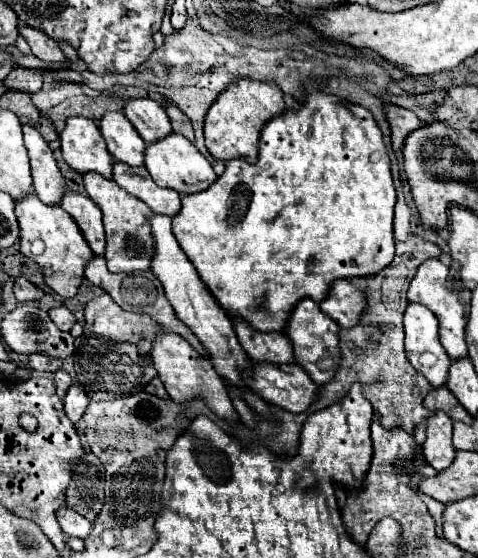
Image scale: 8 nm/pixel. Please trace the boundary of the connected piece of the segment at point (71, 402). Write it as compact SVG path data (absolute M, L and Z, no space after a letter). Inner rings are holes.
M71 385L69 387L69 391L67 391L67 397L65 397L65 413L67 413L67 417L73 421L73 423L77 423L81 417L83 417L83 413L85 413L85 407L87 407L87 395L85 395L85 391L79 387L79 385Z

